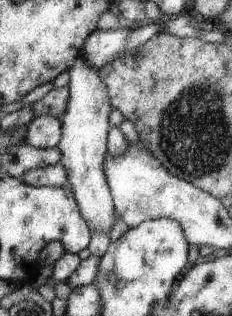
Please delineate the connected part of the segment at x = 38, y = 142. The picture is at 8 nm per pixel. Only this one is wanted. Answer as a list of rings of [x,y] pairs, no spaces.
[[[48,114],[35,116],[26,126],[25,143],[36,149],[56,148],[61,138],[61,120]]]

